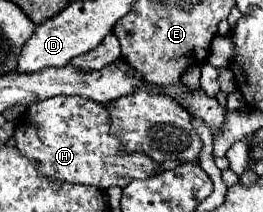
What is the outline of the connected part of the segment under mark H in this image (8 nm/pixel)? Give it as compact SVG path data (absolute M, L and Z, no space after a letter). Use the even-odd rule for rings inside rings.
M56 96L36 101L27 107L22 123L16 125L16 147L28 157L36 159L42 175L54 181L94 185L108 189L112 185L126 187L132 179L152 177L160 165L144 153L122 153L120 141L108 133L110 117L106 107L78 96Z

